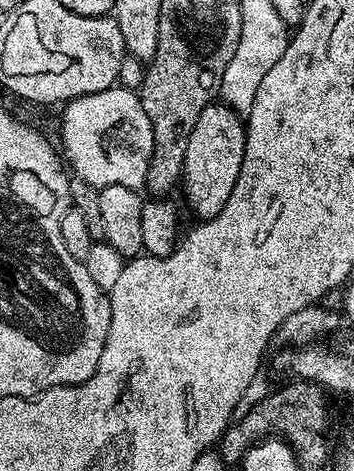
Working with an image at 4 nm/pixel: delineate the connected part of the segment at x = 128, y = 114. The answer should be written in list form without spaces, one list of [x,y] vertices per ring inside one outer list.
[[[116,84],[101,92],[72,98],[62,110],[63,123],[59,126],[59,134],[63,137],[61,150],[69,166],[71,161],[70,169],[74,177],[96,188],[121,184],[121,188],[142,191],[146,187],[149,164],[153,160],[153,124],[149,124],[149,115],[146,114],[136,91],[126,90],[125,87]]]

